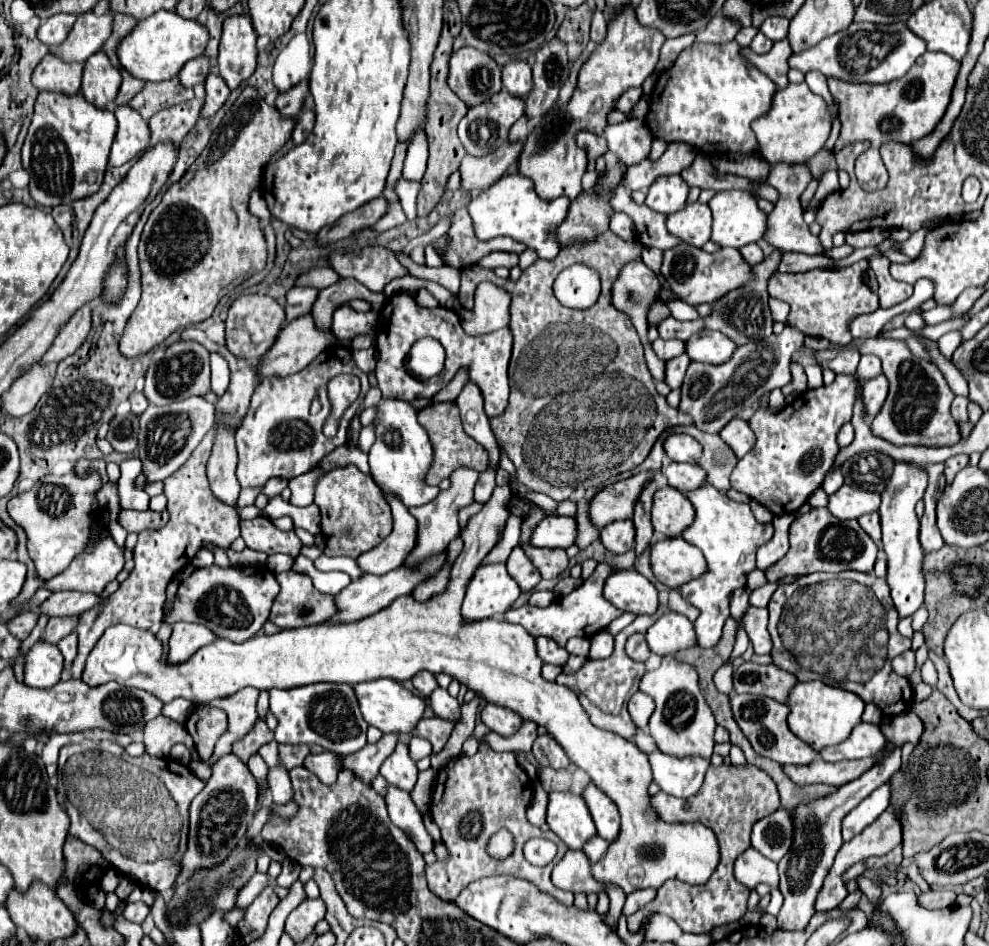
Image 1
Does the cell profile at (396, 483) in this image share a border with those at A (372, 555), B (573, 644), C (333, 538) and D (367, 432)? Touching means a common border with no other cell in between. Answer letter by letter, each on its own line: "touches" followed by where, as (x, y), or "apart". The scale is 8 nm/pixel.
A: touches (399, 499)
B: apart
C: touches (376, 485)
D: touches (375, 436)

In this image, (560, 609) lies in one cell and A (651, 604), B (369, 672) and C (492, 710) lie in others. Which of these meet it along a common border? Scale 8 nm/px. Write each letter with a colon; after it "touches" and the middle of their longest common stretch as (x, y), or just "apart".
A: touches (604, 595)
B: touches (519, 624)
C: apart

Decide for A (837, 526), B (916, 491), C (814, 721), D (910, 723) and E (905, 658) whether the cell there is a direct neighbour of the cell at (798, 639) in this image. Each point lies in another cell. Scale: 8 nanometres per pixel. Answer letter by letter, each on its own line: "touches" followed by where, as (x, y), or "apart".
A: touches (812, 573)
B: touches (891, 598)
C: touches (837, 687)
D: touches (900, 713)
E: touches (892, 665)

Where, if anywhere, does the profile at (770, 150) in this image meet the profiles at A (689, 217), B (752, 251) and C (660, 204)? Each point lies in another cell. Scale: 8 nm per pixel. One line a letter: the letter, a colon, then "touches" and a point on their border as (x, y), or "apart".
A: apart
B: apart
C: apart

